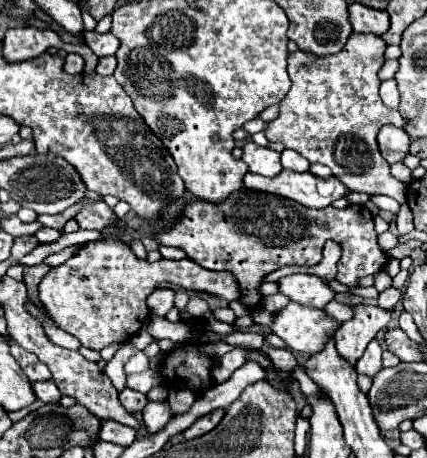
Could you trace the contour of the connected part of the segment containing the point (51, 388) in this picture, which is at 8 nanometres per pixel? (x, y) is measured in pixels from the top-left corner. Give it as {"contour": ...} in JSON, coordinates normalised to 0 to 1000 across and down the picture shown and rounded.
{"contour":[[[103,830],[103,834],[80,834],[75,838],[80,856],[84,856],[84,869],[98,873],[98,878],[136,878],[141,873],[141,852],[136,843],[122,834],[122,830]]]}

